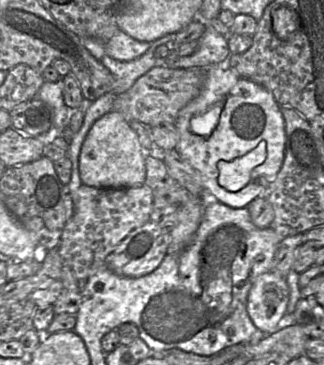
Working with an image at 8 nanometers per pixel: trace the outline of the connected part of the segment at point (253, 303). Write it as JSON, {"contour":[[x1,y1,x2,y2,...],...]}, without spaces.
{"contour":[[269,271,255,278,250,288,247,299,247,312,256,328,270,335,278,331,279,321,287,313,289,300,289,287,285,276]]}

